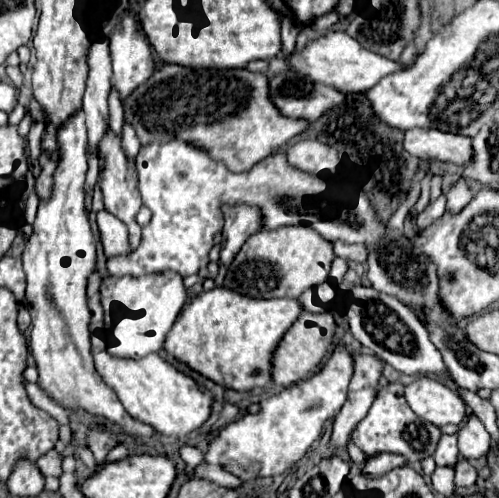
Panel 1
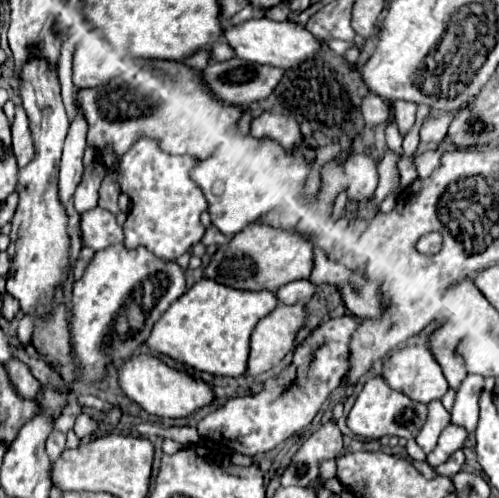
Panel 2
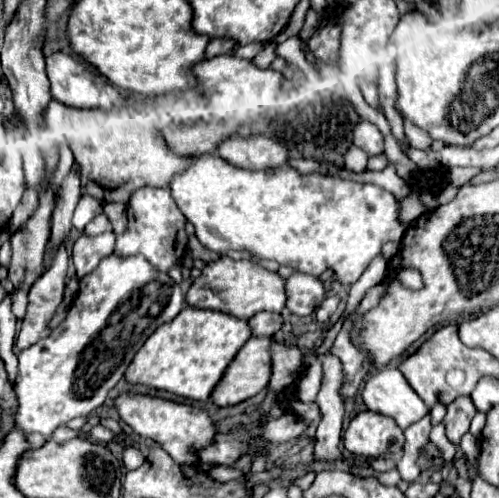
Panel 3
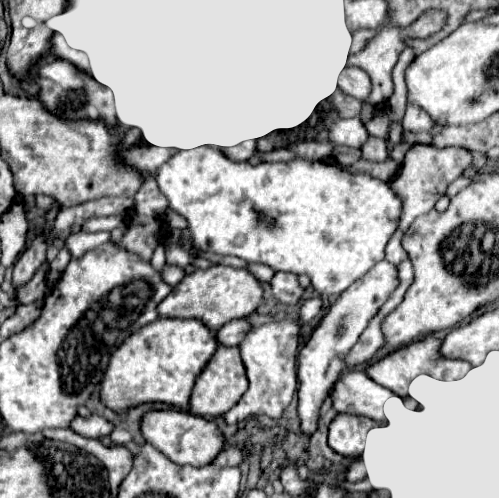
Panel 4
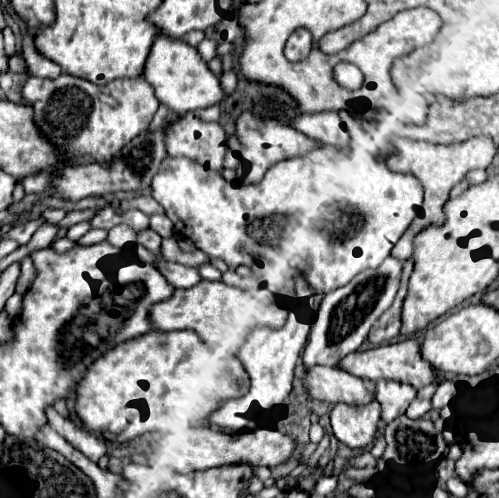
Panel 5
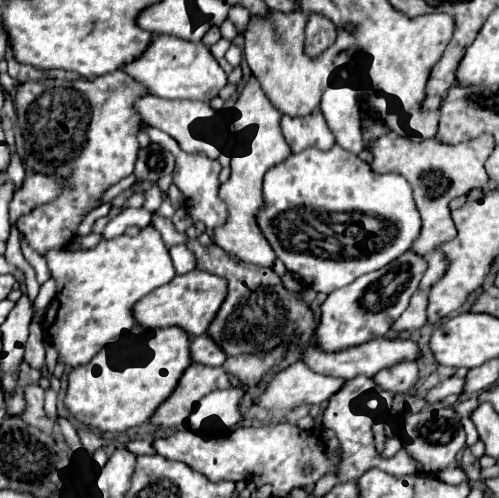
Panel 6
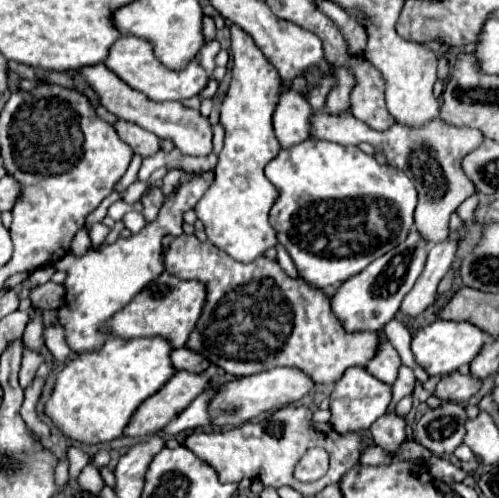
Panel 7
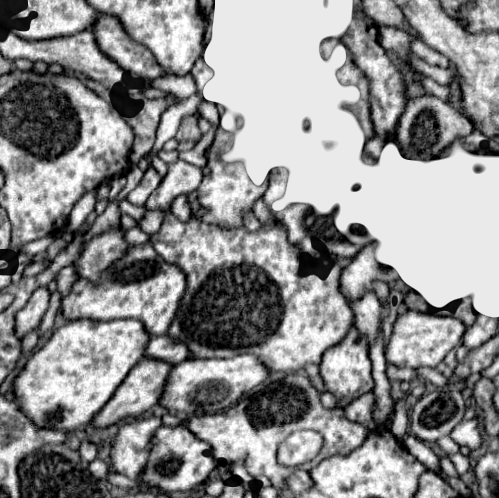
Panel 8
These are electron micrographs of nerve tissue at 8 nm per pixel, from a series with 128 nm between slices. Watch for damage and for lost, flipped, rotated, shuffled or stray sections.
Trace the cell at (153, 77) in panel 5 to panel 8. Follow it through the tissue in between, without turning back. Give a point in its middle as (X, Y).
(117, 46)

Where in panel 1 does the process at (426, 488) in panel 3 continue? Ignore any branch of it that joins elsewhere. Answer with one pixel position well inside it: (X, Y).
(465, 473)

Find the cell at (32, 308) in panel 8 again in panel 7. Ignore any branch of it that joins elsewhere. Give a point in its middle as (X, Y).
(32, 360)

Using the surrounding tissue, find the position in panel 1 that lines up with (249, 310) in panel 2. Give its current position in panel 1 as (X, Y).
(255, 323)

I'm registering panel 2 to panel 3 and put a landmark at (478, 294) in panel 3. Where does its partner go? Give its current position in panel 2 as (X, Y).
(475, 255)

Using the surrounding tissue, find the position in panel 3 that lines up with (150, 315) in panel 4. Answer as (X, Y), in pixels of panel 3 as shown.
(164, 314)

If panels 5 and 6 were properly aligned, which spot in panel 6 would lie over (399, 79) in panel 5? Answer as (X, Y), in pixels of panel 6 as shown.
(414, 77)

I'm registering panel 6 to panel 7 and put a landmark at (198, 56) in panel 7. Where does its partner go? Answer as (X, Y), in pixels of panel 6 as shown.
(203, 54)

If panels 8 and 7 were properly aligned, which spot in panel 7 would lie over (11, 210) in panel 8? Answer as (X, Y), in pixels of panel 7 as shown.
(14, 237)

